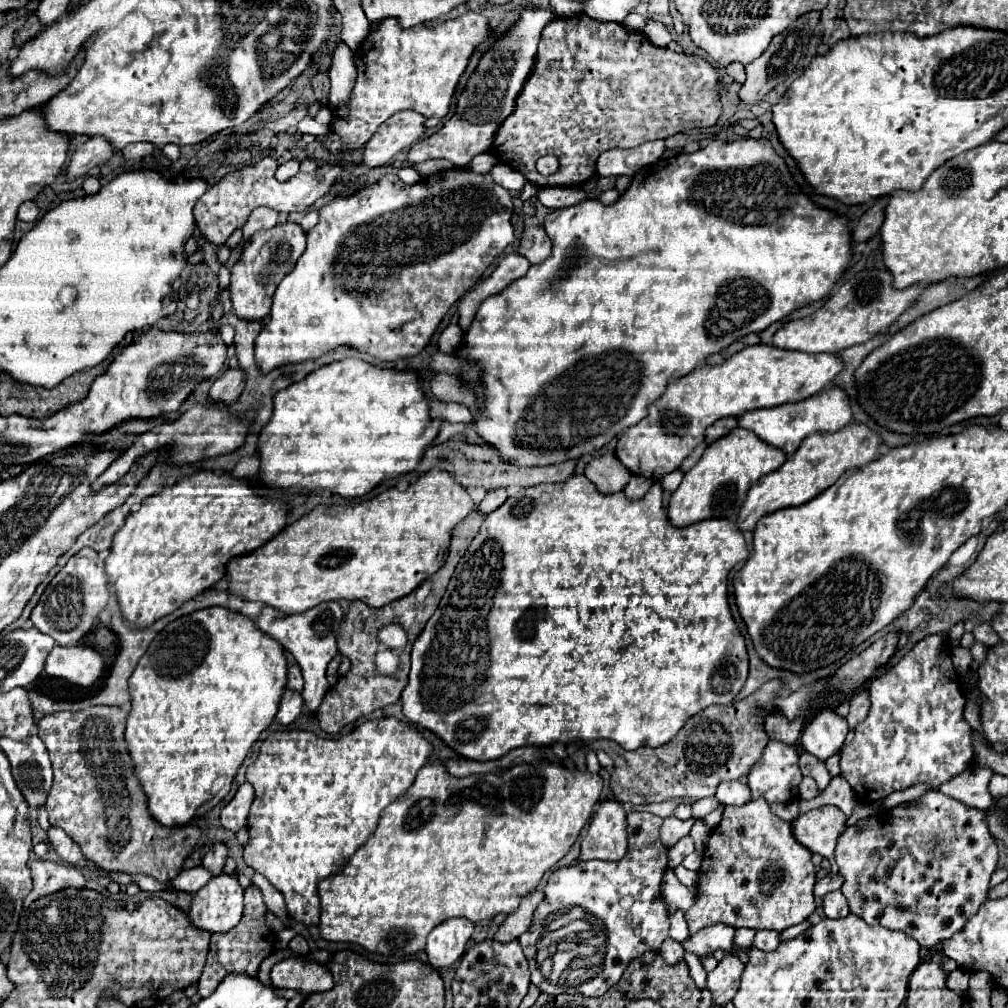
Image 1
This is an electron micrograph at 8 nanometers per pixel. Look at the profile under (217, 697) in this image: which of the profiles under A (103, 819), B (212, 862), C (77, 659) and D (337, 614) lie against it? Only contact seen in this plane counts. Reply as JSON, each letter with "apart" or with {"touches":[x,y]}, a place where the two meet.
{"A":{"touches":[142,784]},"B":"apart","C":"apart","D":{"touches":[269,635]}}

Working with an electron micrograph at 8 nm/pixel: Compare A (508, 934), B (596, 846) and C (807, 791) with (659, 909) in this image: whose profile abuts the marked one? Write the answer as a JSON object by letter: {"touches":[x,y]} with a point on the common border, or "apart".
{"A":{"touches":[532,916]},"B":{"touches":[624,854]},"C":"apart"}

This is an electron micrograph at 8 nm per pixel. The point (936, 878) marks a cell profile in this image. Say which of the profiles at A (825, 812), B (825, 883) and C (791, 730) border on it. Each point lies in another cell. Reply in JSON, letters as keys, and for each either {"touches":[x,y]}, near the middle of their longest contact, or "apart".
{"A":{"touches":[835,843]},"B":{"touches":[842,877]},"C":"apart"}

